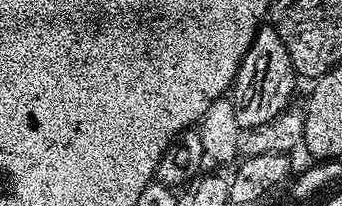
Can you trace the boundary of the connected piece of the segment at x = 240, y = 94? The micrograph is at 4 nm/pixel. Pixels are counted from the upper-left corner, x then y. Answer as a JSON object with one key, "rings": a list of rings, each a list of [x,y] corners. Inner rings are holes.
{"rings":[[[260,26],[241,61],[229,92],[240,129],[260,127],[273,121],[282,111],[288,110],[292,106],[291,94],[295,91],[295,82],[297,76],[289,61],[289,53],[285,53],[281,37],[277,37],[274,27]]]}

